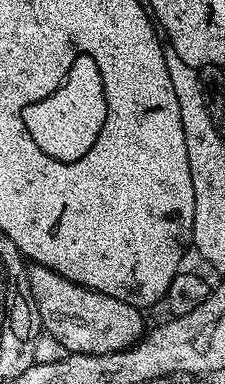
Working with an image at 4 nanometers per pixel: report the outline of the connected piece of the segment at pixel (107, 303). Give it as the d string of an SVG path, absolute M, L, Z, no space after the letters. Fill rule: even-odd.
M32 266L27 272L27 279L31 300L35 302L35 313L42 330L48 335L57 337L57 341L61 341L61 345L72 355L100 355L123 351L134 343L138 343L145 334L144 312L125 301L117 301L117 297L90 291L88 287L77 285L48 267Z

